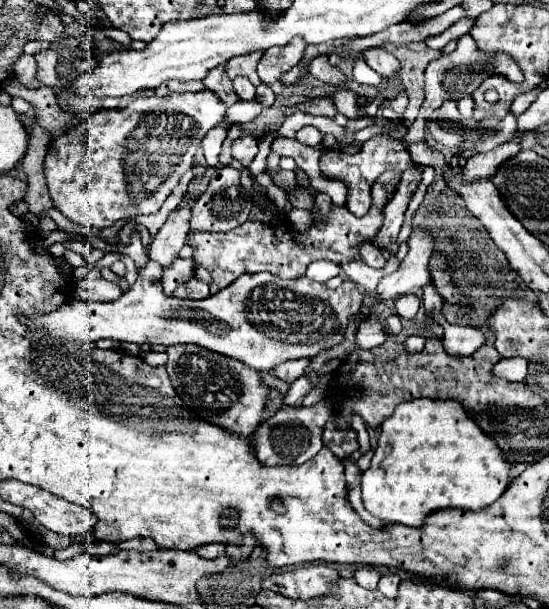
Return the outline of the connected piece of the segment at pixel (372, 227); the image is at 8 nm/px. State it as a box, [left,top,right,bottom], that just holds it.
[176,171,401,299]

